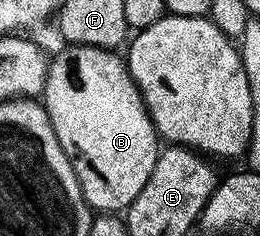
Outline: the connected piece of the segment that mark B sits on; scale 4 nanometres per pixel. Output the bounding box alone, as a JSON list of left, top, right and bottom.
[41,44,161,211]

